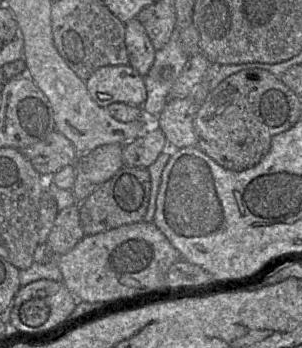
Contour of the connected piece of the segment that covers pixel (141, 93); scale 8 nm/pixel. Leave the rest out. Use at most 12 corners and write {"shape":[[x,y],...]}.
{"shape":[[129,64],[100,67],[85,83],[103,108],[142,107],[144,77]]}

